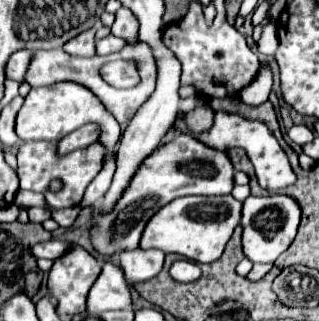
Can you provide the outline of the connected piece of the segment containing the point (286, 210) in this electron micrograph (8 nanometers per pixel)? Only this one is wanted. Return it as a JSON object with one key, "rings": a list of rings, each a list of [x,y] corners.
{"rings":[[[273,194],[273,196],[249,196],[243,202],[243,218],[241,218],[242,249],[251,262],[275,262],[293,242],[301,222],[301,208],[297,206],[297,200],[285,196],[285,194]]]}

